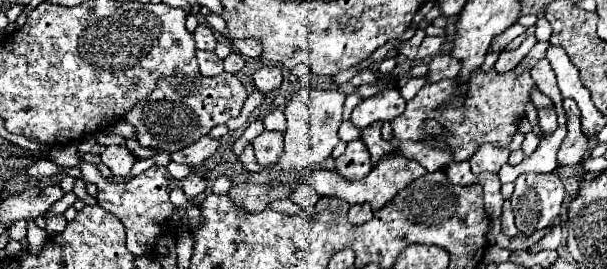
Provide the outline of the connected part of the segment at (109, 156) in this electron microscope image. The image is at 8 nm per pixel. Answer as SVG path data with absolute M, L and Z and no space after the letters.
M109 145L109 147L105 147L105 151L101 153L101 159L111 169L111 173L117 175L117 177L129 175L133 163L137 161L133 157L133 153L125 145Z

